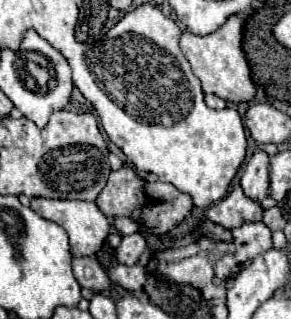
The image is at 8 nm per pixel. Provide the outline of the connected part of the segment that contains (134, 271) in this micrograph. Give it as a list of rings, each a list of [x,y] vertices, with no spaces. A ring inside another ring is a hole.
[[[115,263],[107,269],[107,277],[113,285],[119,285],[127,291],[139,291],[147,281],[147,267],[143,263],[137,263],[133,267]]]

